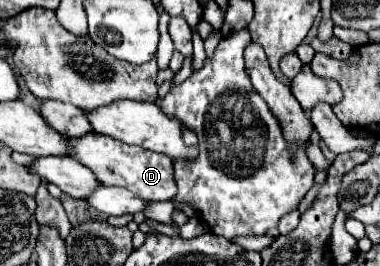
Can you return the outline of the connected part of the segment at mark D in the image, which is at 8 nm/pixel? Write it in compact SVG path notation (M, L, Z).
M89 132L89 136L77 138L65 136L65 142L69 144L69 156L85 164L101 184L123 186L145 200L171 200L177 192L173 180L173 164L169 156L161 156L159 152L151 152L141 146L129 146L121 140L97 132Z

